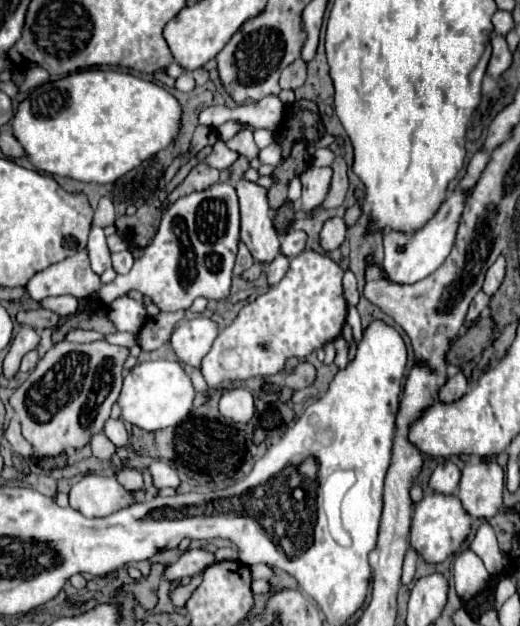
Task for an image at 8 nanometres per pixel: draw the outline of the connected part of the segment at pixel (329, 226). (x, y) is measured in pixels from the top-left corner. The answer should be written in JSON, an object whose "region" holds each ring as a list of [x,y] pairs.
{"region":[[[333,217],[329,221],[325,221],[323,229],[321,229],[321,247],[329,253],[341,247],[341,243],[345,241],[347,235],[347,225],[343,223],[341,217]]]}

